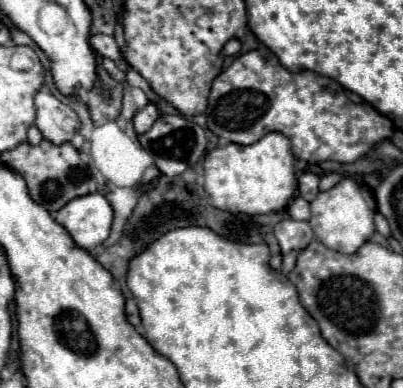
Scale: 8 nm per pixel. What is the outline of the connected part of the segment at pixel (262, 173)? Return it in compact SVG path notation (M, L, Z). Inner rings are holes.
M269 132L259 142L249 146L217 146L207 152L203 162L205 192L215 208L223 208L227 212L243 212L249 216L277 212L283 210L295 194L297 176L293 164L295 158L291 152L291 142L281 132Z

